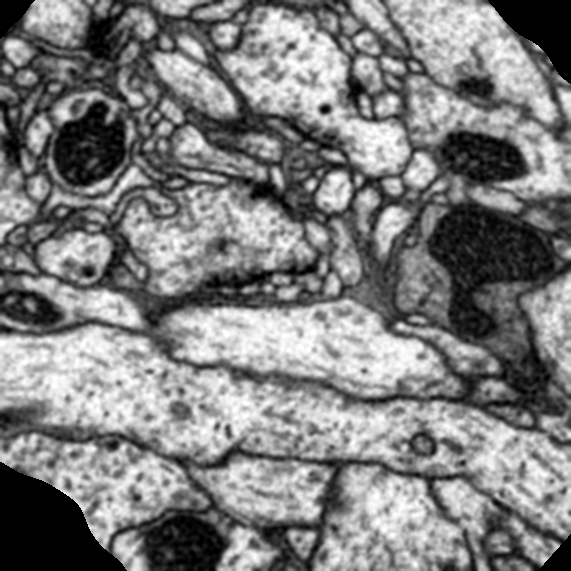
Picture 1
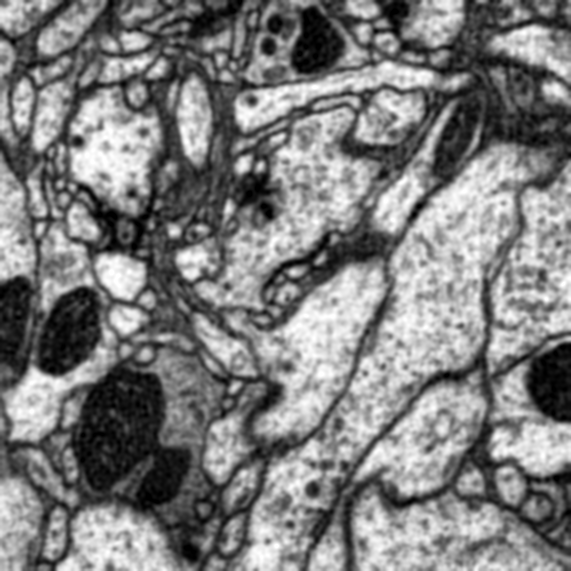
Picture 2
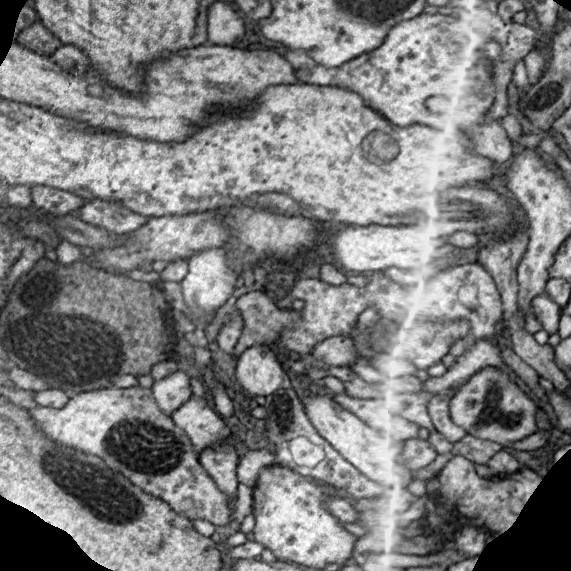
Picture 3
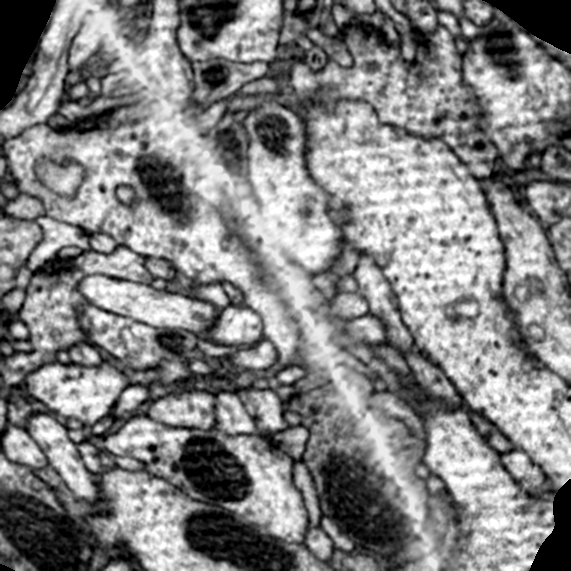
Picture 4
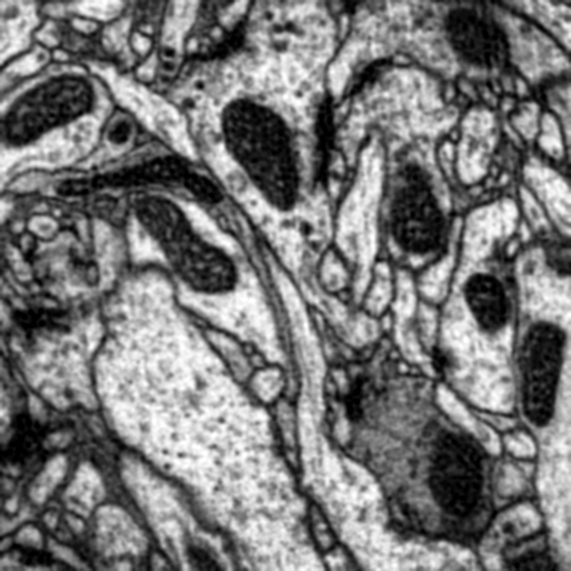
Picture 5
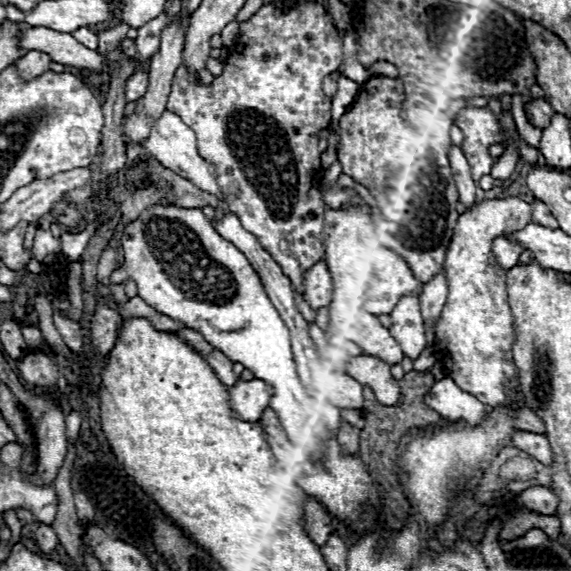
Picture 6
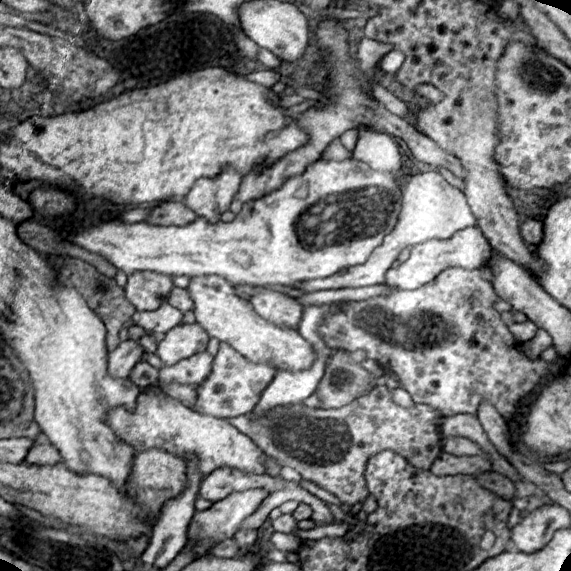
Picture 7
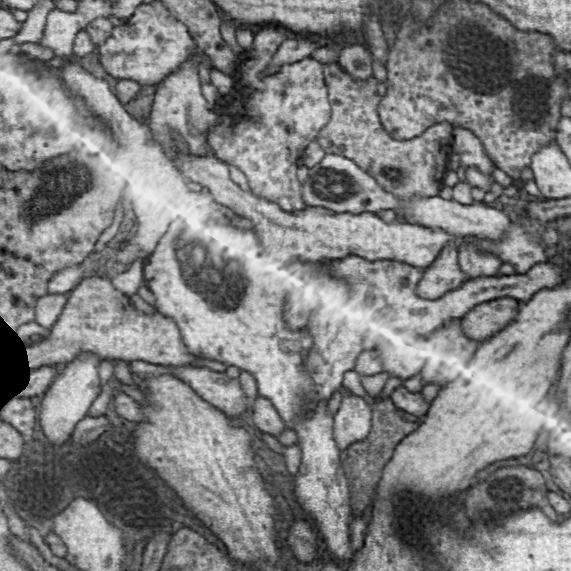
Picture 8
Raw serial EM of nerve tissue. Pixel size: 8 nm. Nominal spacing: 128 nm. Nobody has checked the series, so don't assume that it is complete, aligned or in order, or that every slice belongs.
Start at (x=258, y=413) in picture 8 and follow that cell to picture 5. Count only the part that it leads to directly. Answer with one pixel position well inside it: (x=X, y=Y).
(x=285, y=414)

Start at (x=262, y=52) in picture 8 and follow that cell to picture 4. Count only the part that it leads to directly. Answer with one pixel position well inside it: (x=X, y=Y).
(x=179, y=215)

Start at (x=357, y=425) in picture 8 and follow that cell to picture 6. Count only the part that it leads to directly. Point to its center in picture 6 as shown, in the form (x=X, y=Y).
(x=344, y=392)

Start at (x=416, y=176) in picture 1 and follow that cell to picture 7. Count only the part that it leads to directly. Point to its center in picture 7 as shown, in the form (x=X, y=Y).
(x=192, y=371)

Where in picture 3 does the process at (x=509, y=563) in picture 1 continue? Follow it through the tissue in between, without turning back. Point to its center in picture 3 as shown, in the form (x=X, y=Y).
(x=39, y=41)

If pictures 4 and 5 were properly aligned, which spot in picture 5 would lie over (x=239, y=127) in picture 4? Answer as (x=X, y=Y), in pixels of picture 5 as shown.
(x=156, y=170)

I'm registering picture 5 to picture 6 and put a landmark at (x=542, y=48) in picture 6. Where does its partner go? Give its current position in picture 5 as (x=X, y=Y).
(x=539, y=56)

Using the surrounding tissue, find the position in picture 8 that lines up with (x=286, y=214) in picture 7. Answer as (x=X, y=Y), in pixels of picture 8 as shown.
(x=227, y=320)

